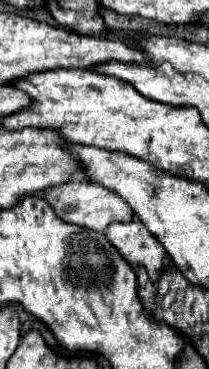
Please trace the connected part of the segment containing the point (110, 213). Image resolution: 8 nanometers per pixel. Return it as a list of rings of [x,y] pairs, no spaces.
[[[75,176],[69,184],[65,184],[61,188],[49,188],[49,192],[45,192],[45,200],[51,204],[51,208],[57,212],[57,216],[61,216],[61,220],[65,220],[69,224],[81,224],[95,232],[105,232],[107,226],[111,226],[115,222],[131,222],[135,216],[133,210],[129,208],[129,204],[125,200],[121,200],[121,196],[117,192],[111,192],[109,188],[89,180],[85,176]]]

